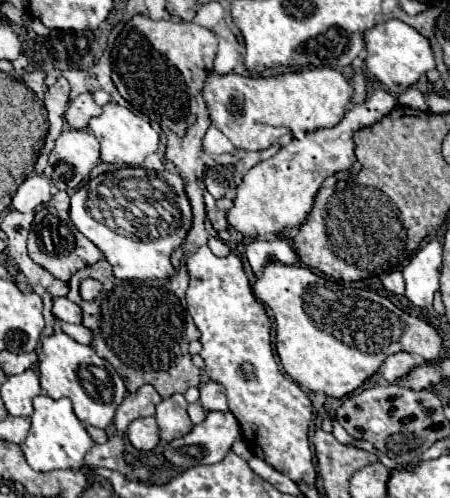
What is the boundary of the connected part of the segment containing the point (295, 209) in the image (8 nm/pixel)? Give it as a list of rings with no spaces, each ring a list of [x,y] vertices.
[[[376,90],[364,104],[348,108],[342,122],[334,128],[316,130],[302,140],[294,138],[290,144],[280,148],[276,156],[258,162],[246,172],[242,184],[238,186],[234,206],[228,210],[230,226],[248,238],[260,238],[264,234],[280,234],[286,228],[304,224],[308,212],[312,210],[314,196],[320,184],[334,172],[352,168],[352,164],[356,162],[352,134],[378,122],[397,105],[398,102],[392,94]]]

